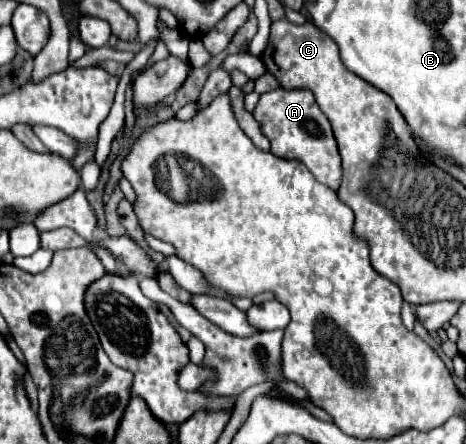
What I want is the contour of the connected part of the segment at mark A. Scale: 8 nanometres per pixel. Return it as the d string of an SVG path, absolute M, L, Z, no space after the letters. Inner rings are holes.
M273 90L261 94L253 118L259 122L261 132L271 142L271 154L285 160L299 160L307 170L331 190L337 190L341 182L341 158L337 152L337 142L331 132L331 124L319 110L311 90Z

